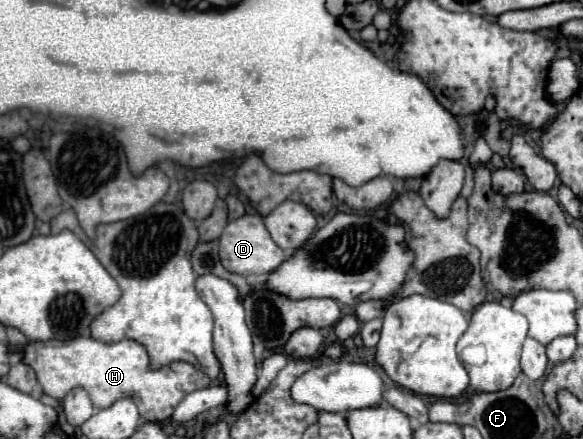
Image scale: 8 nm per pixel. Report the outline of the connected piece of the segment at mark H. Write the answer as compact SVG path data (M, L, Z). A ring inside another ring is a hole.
M76 337L68 341L32 341L24 349L26 365L30 365L36 371L38 383L42 385L44 393L62 399L70 389L82 387L90 395L94 407L106 409L118 399L132 399L142 415L144 421L160 423L172 415L172 409L190 393L196 389L204 389L210 385L210 379L206 373L196 369L194 365L186 361L174 361L168 367L150 369L150 359L146 349L132 341L124 339L118 343L100 343L92 337Z

